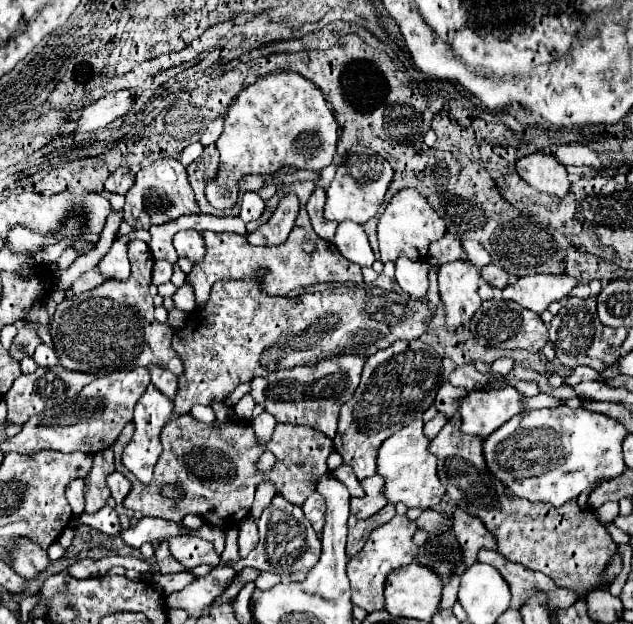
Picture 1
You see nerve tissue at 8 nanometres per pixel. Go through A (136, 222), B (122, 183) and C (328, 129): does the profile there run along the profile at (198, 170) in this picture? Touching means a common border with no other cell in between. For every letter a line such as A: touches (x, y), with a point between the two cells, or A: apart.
A: touches (192, 190)
B: apart
C: touches (211, 178)

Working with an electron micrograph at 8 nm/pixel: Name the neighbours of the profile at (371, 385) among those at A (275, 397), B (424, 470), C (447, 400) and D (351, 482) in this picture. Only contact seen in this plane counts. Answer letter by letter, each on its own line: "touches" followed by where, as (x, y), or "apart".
A: touches (350, 399)
B: touches (390, 436)
C: touches (437, 391)
D: touches (352, 470)

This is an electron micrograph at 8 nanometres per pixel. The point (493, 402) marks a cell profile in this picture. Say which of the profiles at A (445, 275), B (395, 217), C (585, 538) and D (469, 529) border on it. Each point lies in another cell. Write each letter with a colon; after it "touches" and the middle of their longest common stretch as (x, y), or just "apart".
A: apart
B: apart
C: touches (465, 432)
D: apart

